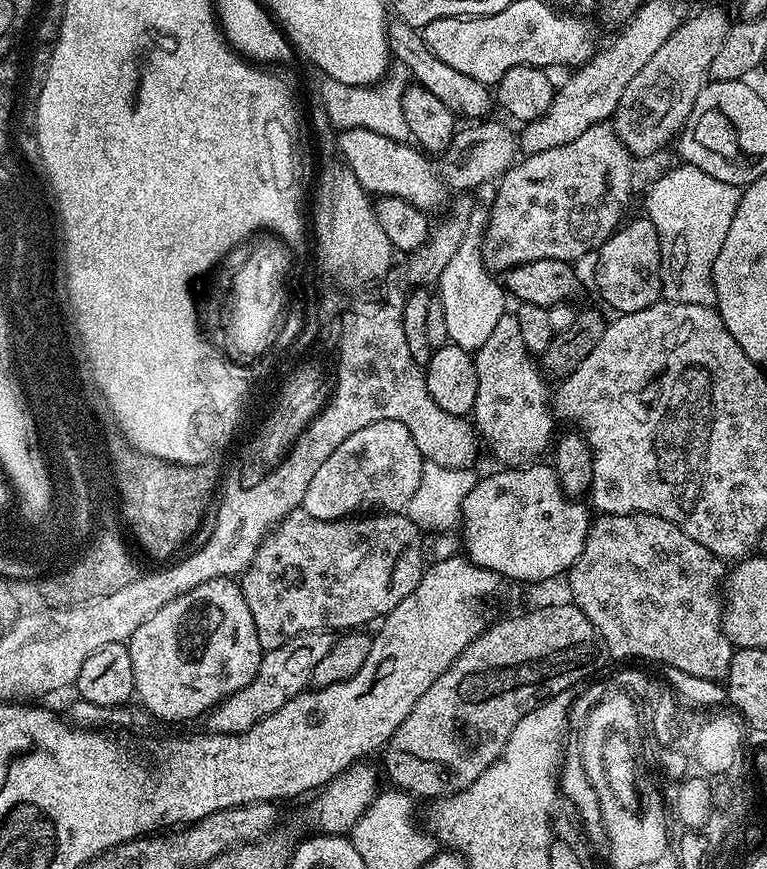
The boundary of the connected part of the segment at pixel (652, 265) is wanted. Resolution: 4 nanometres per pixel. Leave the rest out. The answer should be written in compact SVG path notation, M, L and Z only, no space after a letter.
M647 218L629 219L620 227L595 253L596 288L600 296L613 308L613 313L637 312L646 310L646 306L654 306L662 298L662 274L660 263L660 239L658 230L654 230L654 222Z

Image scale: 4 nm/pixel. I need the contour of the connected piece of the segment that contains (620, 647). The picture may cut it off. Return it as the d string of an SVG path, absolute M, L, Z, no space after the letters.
M635 512L629 516L597 515L588 528L582 554L566 573L566 581L572 591L571 603L596 627L609 657L653 660L656 664L665 664L672 672L684 670L697 678L723 681L734 651L720 625L720 591L725 576L725 561L706 550L706 546L694 542L694 538L674 526L674 522Z

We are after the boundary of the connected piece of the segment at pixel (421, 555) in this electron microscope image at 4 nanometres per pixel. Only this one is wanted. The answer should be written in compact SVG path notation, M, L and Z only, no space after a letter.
M297 510L289 514L261 542L260 548L256 552L256 557L252 560L248 571L243 573L242 576L246 606L250 606L250 618L254 618L254 630L258 630L258 642L260 643L261 653L278 650L278 646L290 642L290 638L294 638L298 634L306 634L307 632L340 634L345 630L360 630L368 626L364 624L370 623L371 620L376 622L387 616L388 612L394 610L394 606L398 606L398 602L402 602L402 598L406 598L406 594L410 594L410 590L414 590L414 586L418 586L418 582L424 577L426 571L426 544L425 541L422 542L420 539L422 539L420 527L407 514L398 512L357 514L342 520L314 518L310 514L303 512L303 510Z

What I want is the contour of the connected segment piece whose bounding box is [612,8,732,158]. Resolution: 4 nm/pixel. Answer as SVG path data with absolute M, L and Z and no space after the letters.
M720 8L700 11L686 22L681 21L661 49L634 74L618 100L612 119L615 133L633 157L650 156L679 135L731 25L731 19Z

